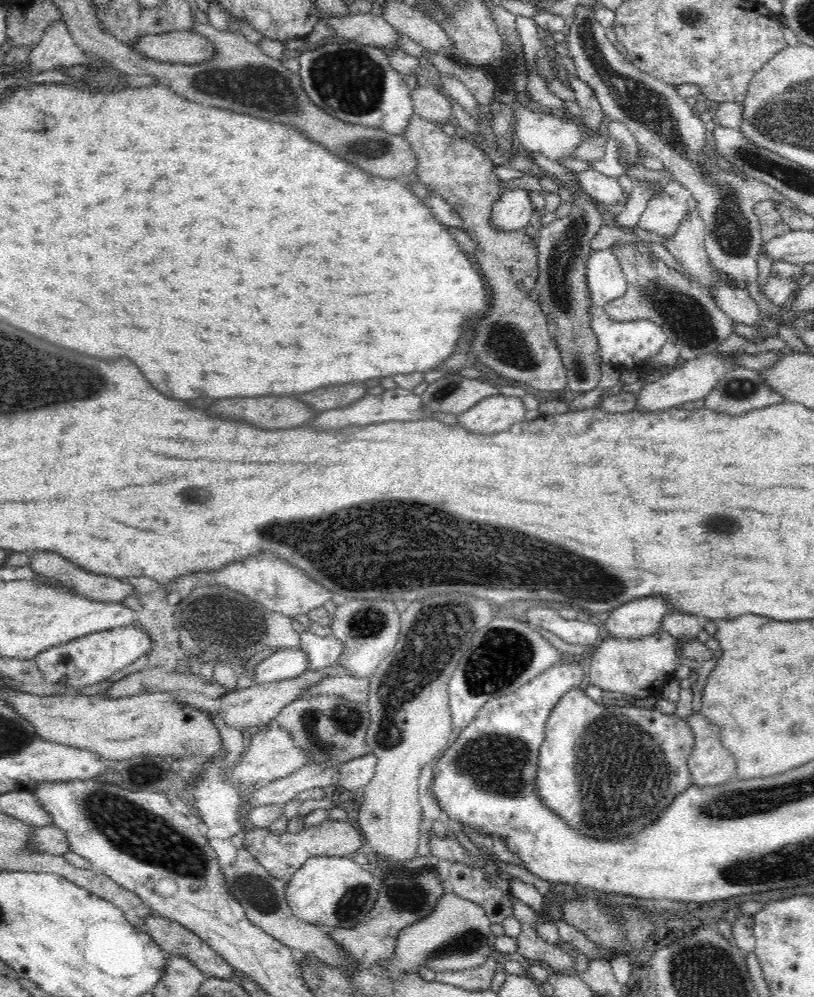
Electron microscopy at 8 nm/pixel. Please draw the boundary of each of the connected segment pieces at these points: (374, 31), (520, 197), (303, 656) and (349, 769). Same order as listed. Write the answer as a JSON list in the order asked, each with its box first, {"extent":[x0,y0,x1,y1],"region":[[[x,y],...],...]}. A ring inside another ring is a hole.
[{"extent":[325,10,400,49],"region":[[[370,10],[366,14],[340,14],[340,16],[328,16],[325,23],[328,28],[335,30],[335,34],[351,39],[354,42],[365,44],[368,46],[398,49],[397,40],[400,33],[396,32],[395,28],[383,17],[374,16]]]},{"extent":[490,189,535,232],"region":[[[512,189],[500,195],[490,215],[496,231],[513,232],[528,228],[535,212],[529,192],[526,189]]]},{"extent":[254,648,307,685],"region":[[[301,648],[282,649],[264,658],[254,667],[256,685],[297,678],[307,672],[307,654]]]},{"extent":[336,753,377,791],"region":[[[372,753],[352,758],[339,765],[336,781],[349,791],[360,790],[372,780],[377,765],[377,757]]]}]

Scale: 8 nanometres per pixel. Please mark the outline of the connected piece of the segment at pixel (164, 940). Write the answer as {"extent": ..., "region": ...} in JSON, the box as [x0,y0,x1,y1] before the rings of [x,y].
{"extent":[145,914,235,980],"region":[[[154,914],[146,918],[145,925],[146,932],[168,956],[186,957],[208,977],[228,980],[234,976],[235,969],[226,959],[183,924]]]}

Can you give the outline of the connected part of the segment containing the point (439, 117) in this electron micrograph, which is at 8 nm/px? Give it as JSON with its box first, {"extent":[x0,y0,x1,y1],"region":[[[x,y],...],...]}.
{"extent":[411,86,452,123],"region":[[[434,86],[411,89],[414,110],[422,118],[439,123],[448,123],[452,118],[451,102]]]}

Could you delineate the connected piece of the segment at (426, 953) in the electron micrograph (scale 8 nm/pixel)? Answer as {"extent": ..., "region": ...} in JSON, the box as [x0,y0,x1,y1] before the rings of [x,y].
{"extent":[384,892,494,981],"region":[[[454,892],[444,894],[444,898],[440,897],[440,902],[428,918],[400,932],[396,950],[388,959],[384,973],[398,981],[403,975],[420,975],[423,967],[438,973],[461,972],[483,966],[494,954],[491,927],[486,912],[478,904],[465,900]]]}

